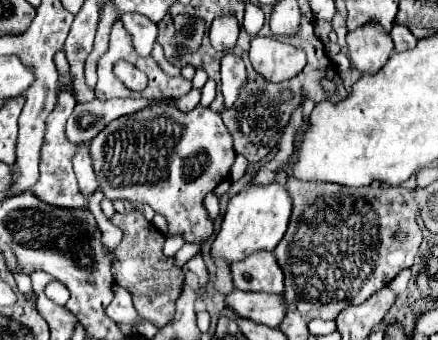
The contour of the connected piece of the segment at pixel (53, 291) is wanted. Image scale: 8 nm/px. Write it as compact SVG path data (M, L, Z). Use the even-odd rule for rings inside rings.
M51 281L51 283L45 287L45 295L47 295L51 301L59 303L59 305L65 305L67 299L69 299L69 291L67 291L65 285L61 285L61 281Z

